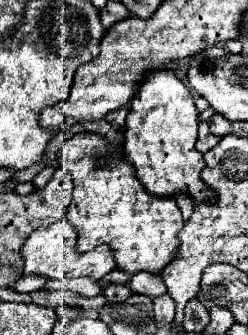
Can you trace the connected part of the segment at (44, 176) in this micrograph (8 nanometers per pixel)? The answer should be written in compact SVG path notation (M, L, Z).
M46 166L42 171L40 171L33 179L35 191L42 189L51 179L54 172L55 172L54 166Z

